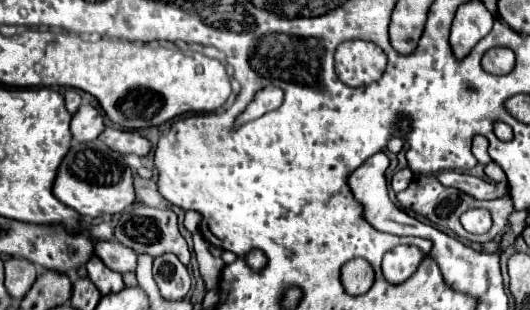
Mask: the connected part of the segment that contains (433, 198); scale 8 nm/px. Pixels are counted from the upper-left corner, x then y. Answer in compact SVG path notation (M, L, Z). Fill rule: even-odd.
M417 175L411 185L397 193L397 201L405 207L405 209L413 209L415 213L427 217L431 223L435 223L437 227L441 229L449 229L453 231L455 235L459 235L461 239L467 239L467 241L477 241L477 237L469 235L461 223L459 223L459 217L469 211L469 209L487 209L489 213L511 213L513 211L513 201L509 195L505 197L499 197L499 199L491 199L491 201L477 201L477 199L471 199L469 195L457 191L457 189L451 189L451 187L443 187L435 175Z

